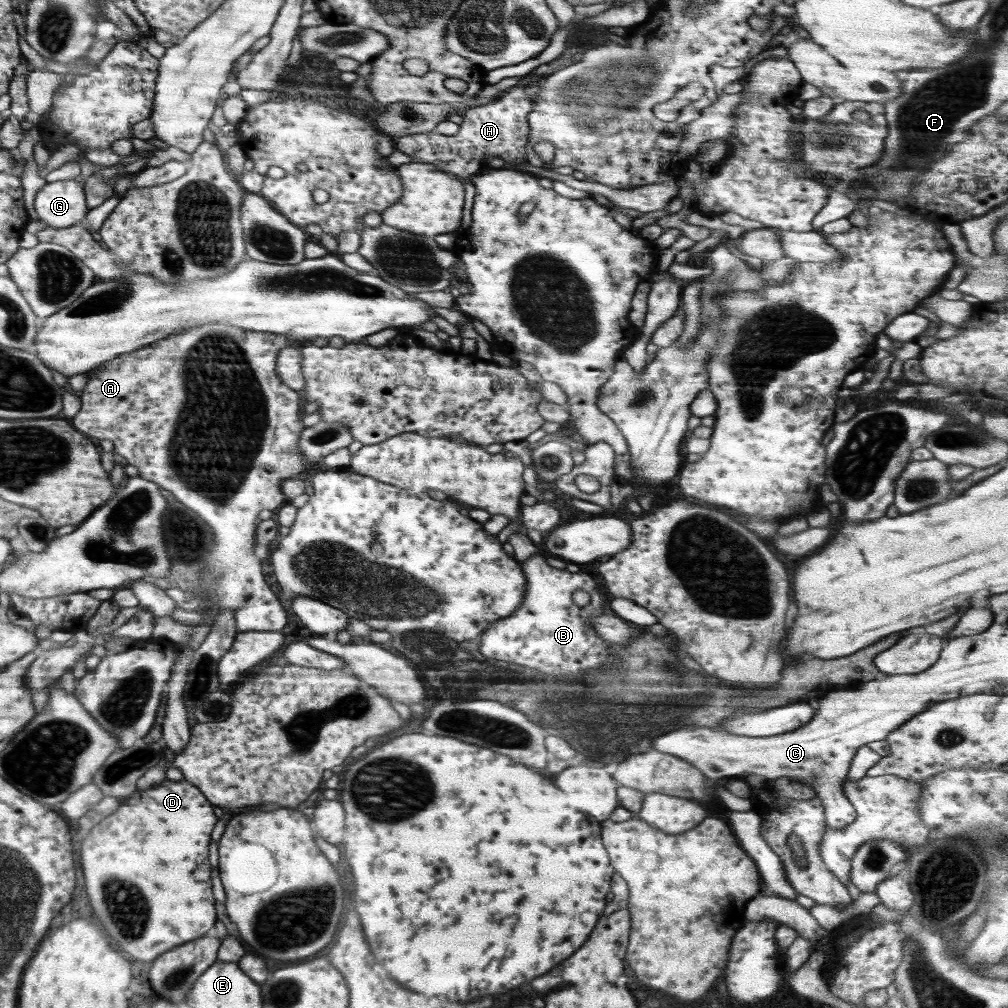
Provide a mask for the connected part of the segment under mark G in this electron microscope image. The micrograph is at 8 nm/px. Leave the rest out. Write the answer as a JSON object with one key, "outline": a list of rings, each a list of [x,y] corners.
{"outline":[[[60,180],[46,183],[34,197],[34,210],[48,227],[68,228],[86,217],[86,196],[78,182]]]}

